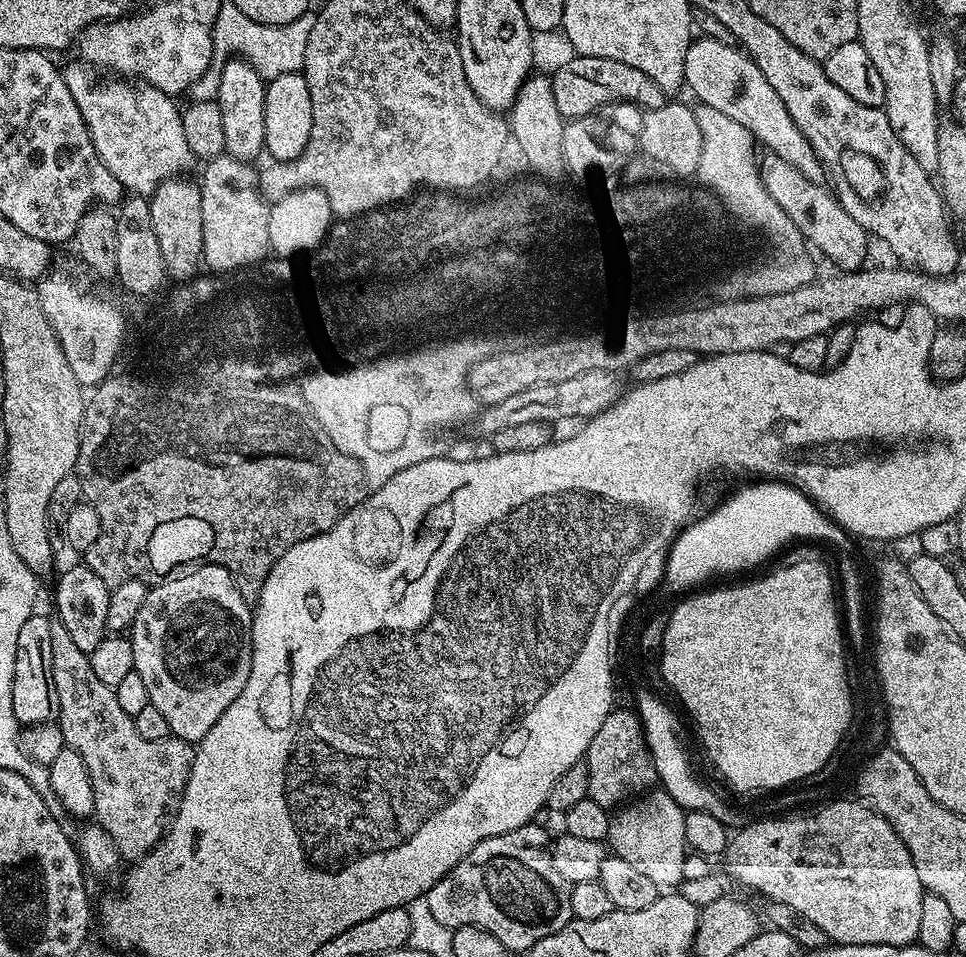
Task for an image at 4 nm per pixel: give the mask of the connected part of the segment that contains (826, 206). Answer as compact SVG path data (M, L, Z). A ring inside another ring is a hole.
M768 154L765 157L765 160L764 157L762 160L764 183L771 190L778 206L782 206L782 210L786 210L788 217L796 223L796 228L805 241L811 247L813 244L822 255L829 256L837 264L836 268L845 273L863 269L866 264L864 259L868 256L868 243L870 243L867 230L858 226L858 222L854 222L850 214L846 214L840 201L823 183L808 181L806 175L778 156Z

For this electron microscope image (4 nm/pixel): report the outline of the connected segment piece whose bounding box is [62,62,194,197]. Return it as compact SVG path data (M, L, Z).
M79 63L63 65L64 81L66 86L70 86L70 94L74 94L74 102L78 102L78 110L82 112L98 158L104 163L106 170L110 170L110 174L118 178L120 185L129 193L151 197L152 191L164 180L187 173L184 171L194 164L194 157L190 146L186 146L186 133L182 130L181 109L176 108L177 101L147 82L133 82L128 78L100 81L96 77L95 67Z

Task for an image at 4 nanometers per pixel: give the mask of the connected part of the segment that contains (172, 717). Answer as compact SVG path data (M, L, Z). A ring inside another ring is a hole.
M203 564L201 568L189 570L184 576L173 576L149 587L146 598L142 602L142 610L138 610L138 618L134 618L130 629L130 639L134 646L134 671L142 678L143 685L146 686L148 703L154 706L154 710L162 713L162 718L166 718L166 726L171 735L180 740L199 742L203 736L210 734L210 726L214 726L214 722L218 722L218 718L222 718L222 714L226 714L226 706L230 706L230 702L234 702L234 698L238 698L238 694L242 694L242 686L246 686L252 669L253 615L253 609L242 598L232 575L217 564Z

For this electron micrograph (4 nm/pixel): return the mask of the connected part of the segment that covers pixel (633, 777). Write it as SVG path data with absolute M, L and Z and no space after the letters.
M619 708L609 712L606 722L598 726L598 734L594 734L586 753L590 770L588 799L609 810L643 796L658 780L654 758L644 737L643 721L635 711Z

